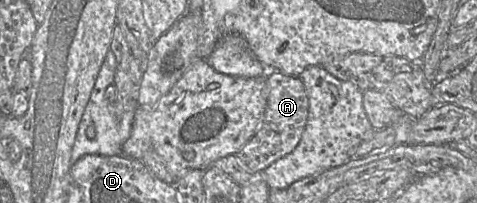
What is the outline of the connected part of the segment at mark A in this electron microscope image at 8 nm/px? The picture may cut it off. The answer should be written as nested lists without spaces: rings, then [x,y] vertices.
[[[270,71],[265,77],[267,100],[263,118],[252,138],[236,154],[241,165],[259,173],[291,153],[299,144],[309,112],[308,96],[300,77]]]

